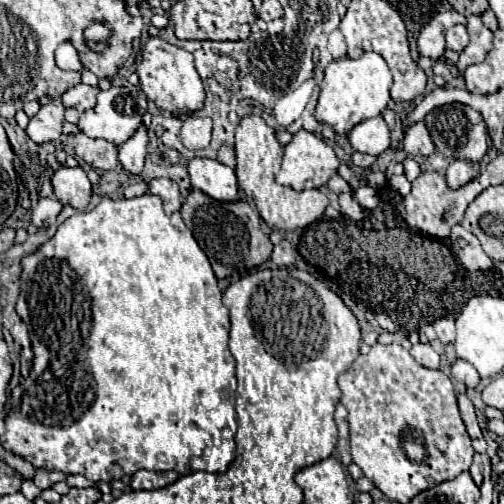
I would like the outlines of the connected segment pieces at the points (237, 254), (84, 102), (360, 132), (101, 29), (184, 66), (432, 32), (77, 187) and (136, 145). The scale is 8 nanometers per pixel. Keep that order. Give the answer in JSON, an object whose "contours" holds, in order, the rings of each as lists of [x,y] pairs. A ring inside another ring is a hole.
{"contours":[[[[193,189],[181,207],[181,215],[183,215],[185,225],[191,229],[193,237],[197,239],[199,247],[209,257],[209,263],[217,279],[231,277],[233,273],[243,275],[271,257],[273,243],[259,227],[261,217],[245,201],[221,203],[221,201],[207,197],[203,191]]],[[[79,84],[69,91],[63,93],[63,103],[65,107],[75,107],[79,113],[83,113],[85,109],[91,109],[95,105],[95,99],[97,99],[97,93],[101,89],[96,87]]],[[[381,115],[365,119],[349,131],[349,141],[355,151],[367,155],[379,155],[391,147],[391,135],[385,119]]],[[[93,23],[91,27],[87,27],[85,35],[87,35],[87,39],[89,39],[93,45],[103,45],[103,43],[99,43],[99,41],[107,39],[107,37],[111,35],[111,31],[107,31],[107,25],[105,25],[105,23]]],[[[151,37],[141,53],[141,63],[137,65],[137,75],[141,79],[141,89],[149,101],[153,101],[163,113],[171,115],[189,115],[199,111],[205,101],[205,89],[199,73],[193,65],[193,55],[179,47],[169,45],[161,37]]],[[[443,11],[439,15],[435,15],[429,25],[423,27],[423,31],[419,33],[417,39],[417,47],[419,47],[419,55],[429,57],[433,61],[437,61],[439,57],[443,57],[445,51],[445,29],[457,25],[457,23],[467,23],[467,19],[457,13],[457,11]]],[[[61,167],[55,171],[53,179],[53,189],[55,197],[63,205],[71,205],[79,211],[83,211],[89,205],[91,199],[91,183],[87,179],[87,173],[81,167]]],[[[141,125],[131,139],[119,145],[119,163],[131,175],[139,175],[143,171],[143,159],[147,155],[147,129]]]]}

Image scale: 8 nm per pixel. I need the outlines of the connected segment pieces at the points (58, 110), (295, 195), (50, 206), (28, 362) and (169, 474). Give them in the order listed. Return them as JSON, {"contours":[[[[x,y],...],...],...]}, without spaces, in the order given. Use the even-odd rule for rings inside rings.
{"contours":[[[[53,99],[49,105],[43,105],[35,117],[29,119],[27,125],[27,135],[35,143],[49,143],[57,141],[61,137],[61,127],[65,123],[63,117],[63,103],[61,99]]],[[[247,115],[239,121],[239,127],[235,131],[235,155],[237,155],[235,173],[239,185],[247,195],[253,197],[257,211],[271,229],[279,229],[279,231],[305,229],[307,225],[323,217],[325,207],[329,205],[325,193],[321,193],[319,189],[293,191],[291,187],[283,187],[275,183],[275,173],[279,171],[281,165],[283,147],[279,145],[275,131],[259,115]]],[[[41,199],[39,205],[37,205],[35,211],[33,211],[33,217],[31,217],[33,225],[35,225],[37,229],[43,229],[43,227],[55,223],[55,217],[59,215],[61,207],[63,207],[63,205],[61,205],[57,199]]],[[[25,348],[20,354],[21,375],[26,378],[29,376],[33,360],[33,351],[31,348]]],[[[139,469],[131,477],[131,489],[161,489],[179,477],[177,471],[145,471]]]]}

